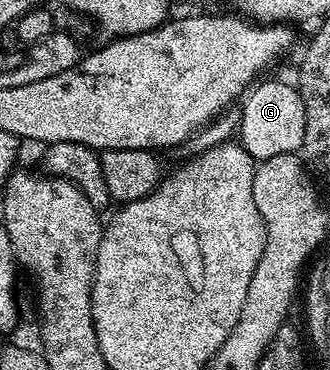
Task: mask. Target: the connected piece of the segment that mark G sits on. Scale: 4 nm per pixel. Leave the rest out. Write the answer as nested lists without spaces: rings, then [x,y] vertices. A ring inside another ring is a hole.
[[[281,81],[258,82],[244,98],[239,123],[239,143],[255,161],[298,152],[304,141],[305,113],[302,97],[294,84]]]

